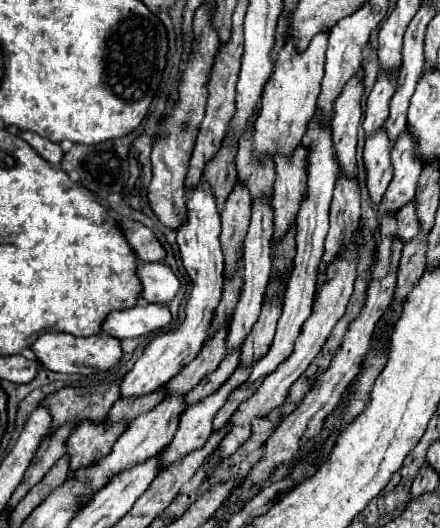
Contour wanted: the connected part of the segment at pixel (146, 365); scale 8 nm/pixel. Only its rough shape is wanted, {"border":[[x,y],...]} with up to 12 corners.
{"border":[[211,187],[187,191],[177,231],[193,285],[179,327],[147,343],[121,397],[169,383],[201,351],[223,291]]}

